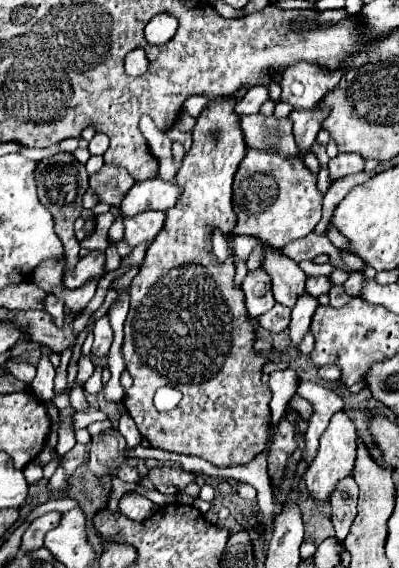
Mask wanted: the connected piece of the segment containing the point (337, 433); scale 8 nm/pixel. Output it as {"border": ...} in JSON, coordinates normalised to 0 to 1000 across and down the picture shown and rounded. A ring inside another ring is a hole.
{"border":[[[860,724],[840,727],[825,741],[825,752],[805,766],[805,787],[799,787],[799,798],[794,798],[789,812],[764,829],[764,850],[769,850],[774,864],[784,868],[784,875],[794,882],[825,879],[845,847],[880,836],[885,819],[890,819],[890,787],[895,787],[890,776],[895,776],[895,762],[890,762],[890,748],[875,738],[875,731],[860,727]]]}

